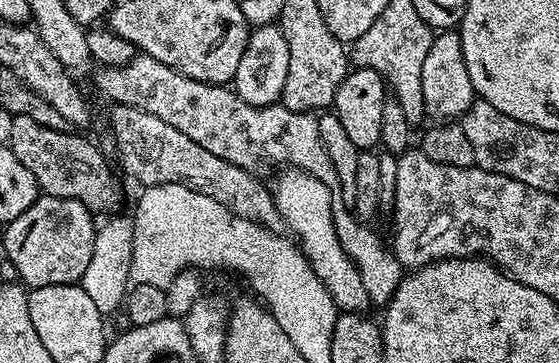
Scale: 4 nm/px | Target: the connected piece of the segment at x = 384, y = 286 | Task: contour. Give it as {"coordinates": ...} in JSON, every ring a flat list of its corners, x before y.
{"coordinates":[[136,54,122,67,103,66,98,70,95,84,112,105,124,104,145,114,153,114,153,118,161,118,161,122,169,122,173,130,189,134,197,146,209,150,209,154,217,154,217,158,225,158,225,162,233,162,233,166,250,169,251,163,260,156,263,160,276,160,279,166,290,166,316,176,332,192,332,216,337,238,360,272,370,303,386,306,391,301,397,286,403,281,404,265,399,263,388,245,386,248,379,241,378,234,371,229,373,227,360,223,349,211,343,195,338,192,337,174,329,162,329,154,325,154,319,121,312,113,294,112,283,107,282,103,254,108,230,87,190,80,152,56]]}

